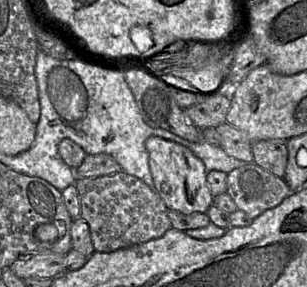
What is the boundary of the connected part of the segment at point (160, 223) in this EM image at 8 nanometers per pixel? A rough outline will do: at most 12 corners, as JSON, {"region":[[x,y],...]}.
{"region":[[120,171],[79,178],[96,252],[162,237],[162,198]]}

